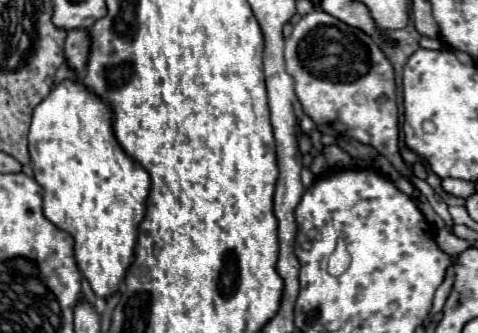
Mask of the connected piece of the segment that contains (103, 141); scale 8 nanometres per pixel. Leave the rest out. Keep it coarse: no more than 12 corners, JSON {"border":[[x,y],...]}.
{"border":[[62,80],[34,108],[44,216],[100,298],[134,260],[150,174],[110,106]]}

